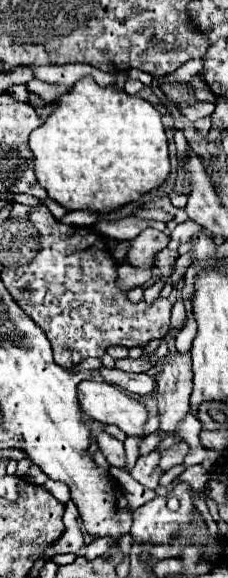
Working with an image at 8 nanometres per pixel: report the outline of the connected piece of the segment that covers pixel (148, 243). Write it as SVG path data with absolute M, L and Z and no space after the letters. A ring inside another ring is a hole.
M144 229L136 239L132 239L132 247L128 251L128 263L138 267L152 267L154 253L164 249L168 243L168 235L158 229Z

